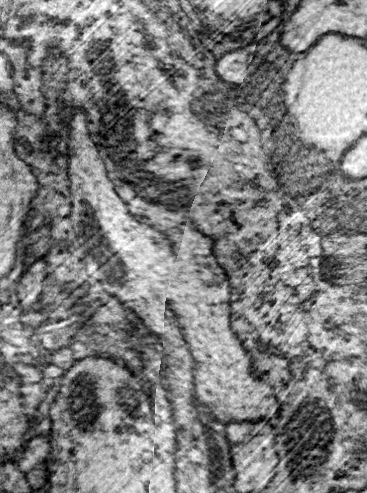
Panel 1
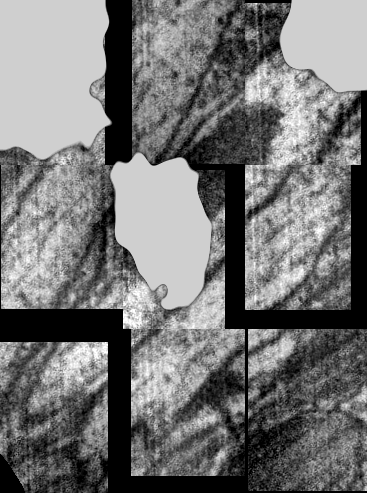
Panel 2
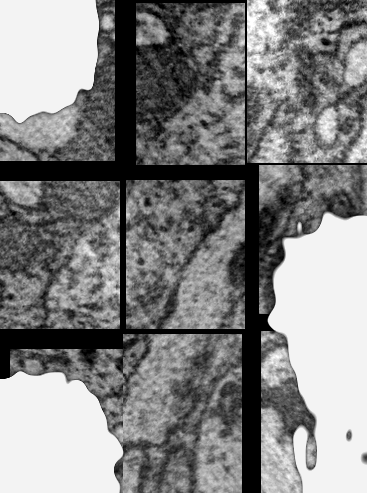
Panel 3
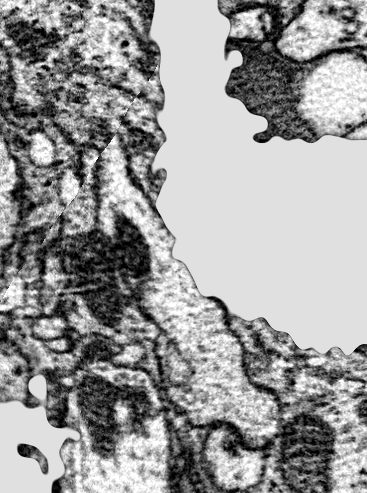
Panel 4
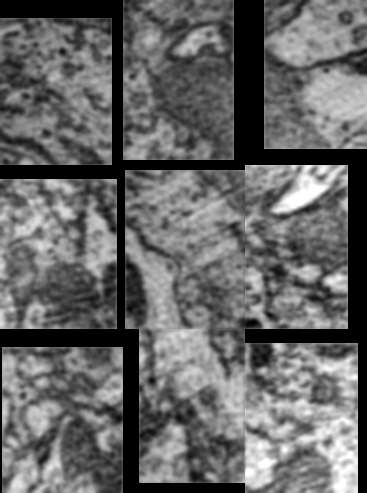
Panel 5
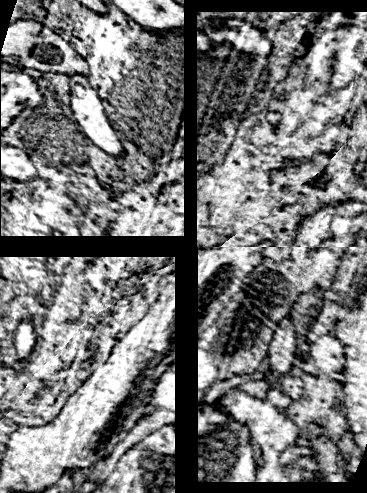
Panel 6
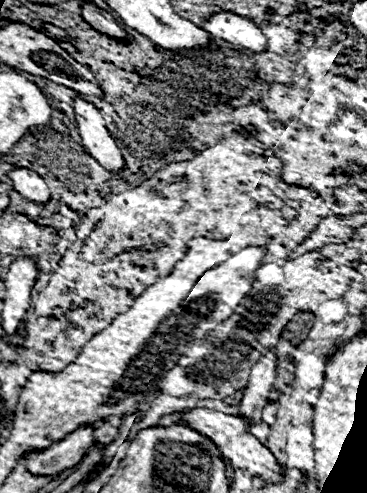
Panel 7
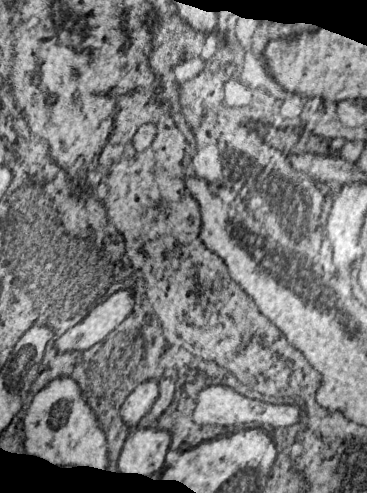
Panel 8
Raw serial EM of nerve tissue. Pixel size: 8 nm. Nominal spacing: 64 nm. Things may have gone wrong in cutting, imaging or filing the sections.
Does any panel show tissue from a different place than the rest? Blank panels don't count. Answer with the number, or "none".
2

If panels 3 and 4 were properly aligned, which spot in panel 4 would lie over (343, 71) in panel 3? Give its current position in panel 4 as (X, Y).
(14, 84)

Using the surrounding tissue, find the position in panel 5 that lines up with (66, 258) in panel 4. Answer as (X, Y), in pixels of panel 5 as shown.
(44, 290)

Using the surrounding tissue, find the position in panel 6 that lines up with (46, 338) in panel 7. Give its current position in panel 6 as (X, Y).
(31, 399)

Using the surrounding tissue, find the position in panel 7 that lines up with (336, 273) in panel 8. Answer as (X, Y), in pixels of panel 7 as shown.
(154, 410)

